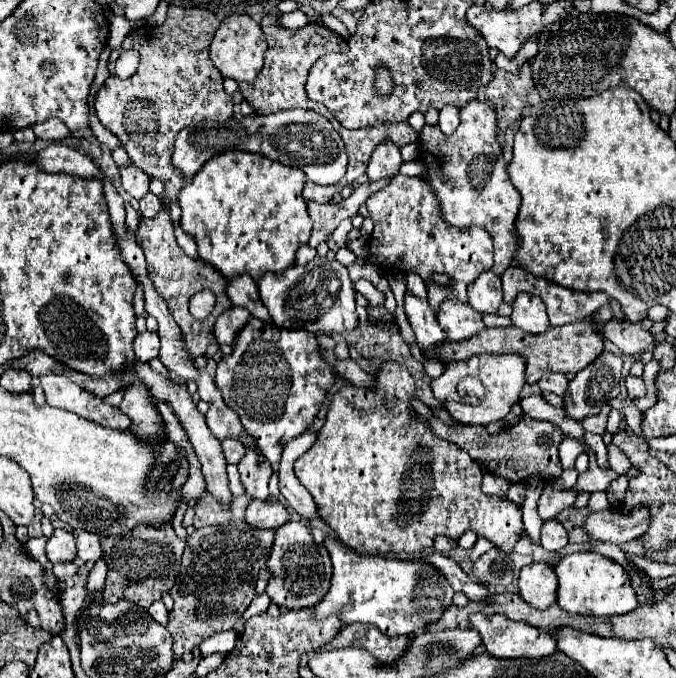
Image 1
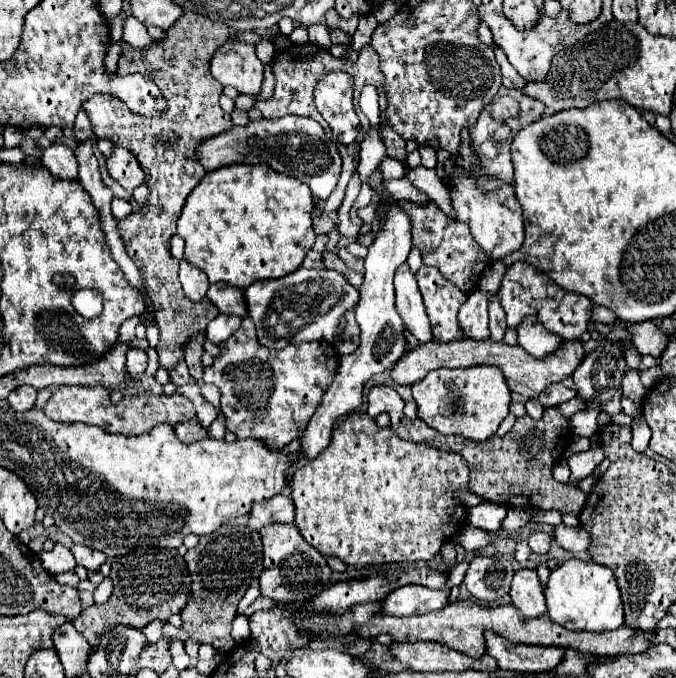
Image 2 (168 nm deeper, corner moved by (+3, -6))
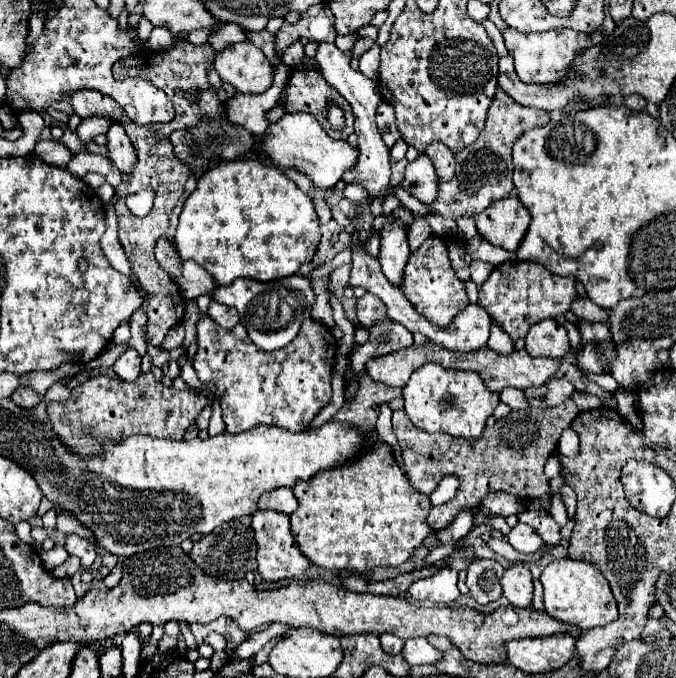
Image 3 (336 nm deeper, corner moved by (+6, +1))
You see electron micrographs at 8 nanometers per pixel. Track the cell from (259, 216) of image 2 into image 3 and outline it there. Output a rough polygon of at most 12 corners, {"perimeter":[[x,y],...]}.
{"perimeter":[[220,162],[186,198],[182,260],[220,286],[296,274],[320,242],[276,166]]}

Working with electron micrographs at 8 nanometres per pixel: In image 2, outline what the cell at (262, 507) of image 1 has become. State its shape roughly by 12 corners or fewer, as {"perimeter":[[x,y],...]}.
{"perimeter":[[287,495],[255,503],[249,527],[293,523],[295,505]]}

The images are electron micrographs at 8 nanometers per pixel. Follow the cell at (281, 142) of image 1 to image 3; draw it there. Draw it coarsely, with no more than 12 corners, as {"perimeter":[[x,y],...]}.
{"perimeter":[[284,114],[252,156],[336,186],[356,148],[312,114]]}

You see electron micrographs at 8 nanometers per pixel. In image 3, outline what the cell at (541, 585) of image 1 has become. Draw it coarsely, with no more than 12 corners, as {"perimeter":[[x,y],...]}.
{"perimeter":[[514,564],[500,580],[512,606],[532,604],[532,574]]}

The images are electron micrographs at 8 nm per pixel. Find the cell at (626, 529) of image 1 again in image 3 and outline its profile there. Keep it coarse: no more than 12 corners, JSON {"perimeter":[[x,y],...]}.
{"perimeter":[[546,510],[520,512],[520,522],[536,528],[546,546],[556,546],[562,526]]}

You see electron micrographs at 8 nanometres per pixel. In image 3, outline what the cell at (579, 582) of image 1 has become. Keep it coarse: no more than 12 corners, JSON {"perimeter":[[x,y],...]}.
{"perimeter":[[572,558],[544,568],[546,612],[588,628],[616,620],[596,564]]}

